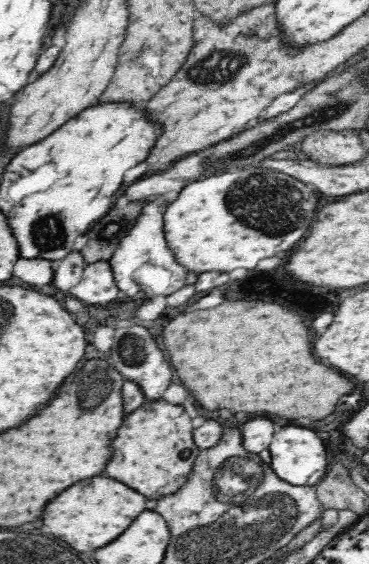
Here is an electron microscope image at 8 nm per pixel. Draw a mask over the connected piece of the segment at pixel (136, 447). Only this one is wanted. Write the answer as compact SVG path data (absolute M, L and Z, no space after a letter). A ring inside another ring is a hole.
M156 400L140 406L126 416L124 424L114 438L114 454L106 466L106 474L130 488L138 490L146 498L162 498L174 494L186 480L198 456L198 446L192 440L192 418L186 416L182 406Z

